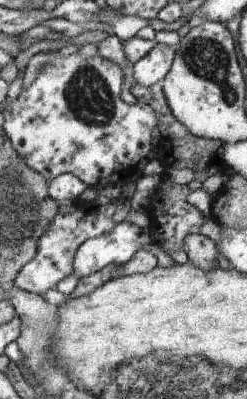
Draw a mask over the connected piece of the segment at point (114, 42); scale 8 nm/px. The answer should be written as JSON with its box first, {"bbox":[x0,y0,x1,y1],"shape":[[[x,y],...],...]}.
{"bbox":[96,36,138,104],"shape":[[[107,36],[102,41],[96,44],[97,53],[115,64],[121,66],[123,70],[123,86],[121,86],[121,98],[125,102],[135,104],[138,102],[137,98],[131,92],[132,83],[135,81],[133,64],[126,58],[122,43],[115,36]]]}

